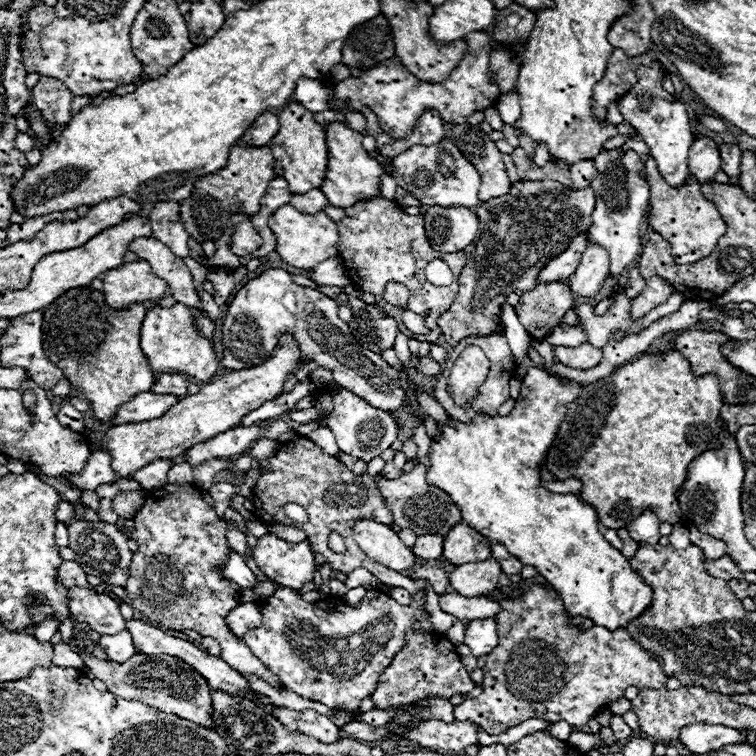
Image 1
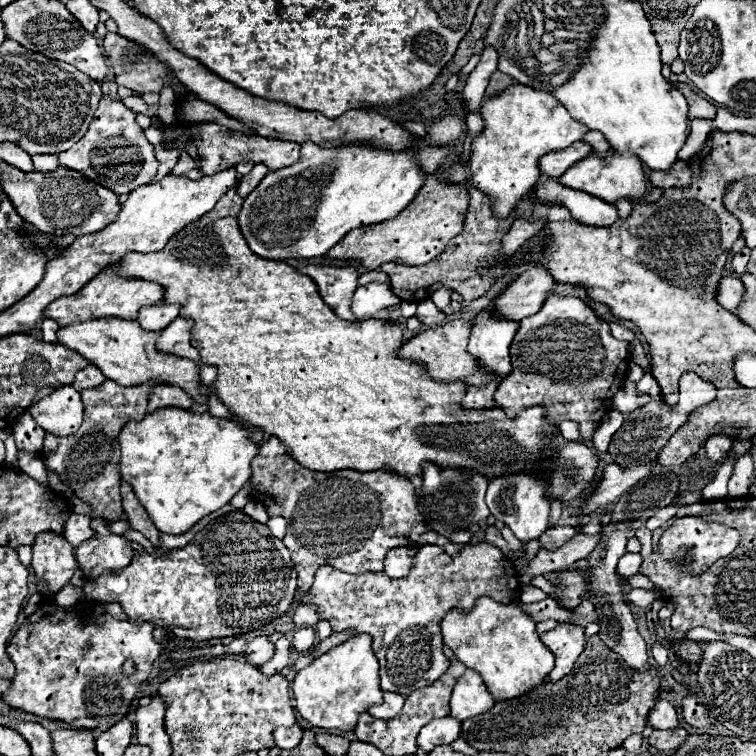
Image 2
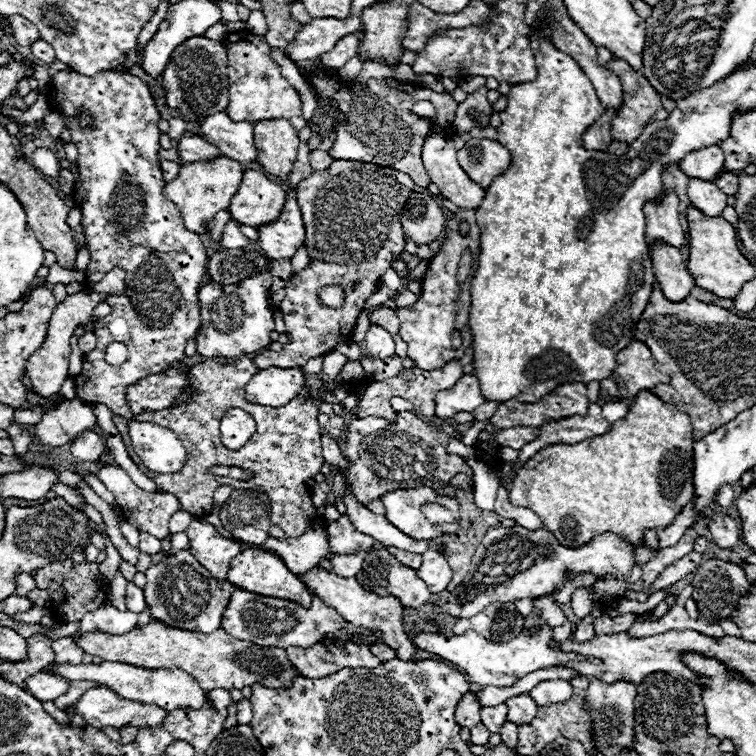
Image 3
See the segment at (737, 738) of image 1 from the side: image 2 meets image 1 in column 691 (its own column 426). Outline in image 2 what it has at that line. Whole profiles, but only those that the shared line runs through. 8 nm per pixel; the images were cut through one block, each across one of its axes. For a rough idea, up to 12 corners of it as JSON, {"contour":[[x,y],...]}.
{"contour":[[444,716],[426,724],[418,746],[426,752],[460,736],[462,722]]}

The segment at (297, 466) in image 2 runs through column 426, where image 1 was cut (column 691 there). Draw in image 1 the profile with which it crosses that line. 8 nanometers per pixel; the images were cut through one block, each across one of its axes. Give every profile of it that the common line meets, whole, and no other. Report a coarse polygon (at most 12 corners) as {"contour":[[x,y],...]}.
{"contour":[[690,526],[690,542],[706,558],[722,558],[726,544]]}

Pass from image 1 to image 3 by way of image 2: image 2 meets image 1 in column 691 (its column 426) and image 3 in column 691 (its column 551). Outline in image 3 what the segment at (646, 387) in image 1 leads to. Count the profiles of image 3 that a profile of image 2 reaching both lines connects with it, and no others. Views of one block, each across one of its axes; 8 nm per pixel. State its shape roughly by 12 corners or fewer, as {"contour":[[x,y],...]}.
{"contour":[[642,390],[552,444],[510,502],[562,546],[640,544],[692,500],[686,408]]}

